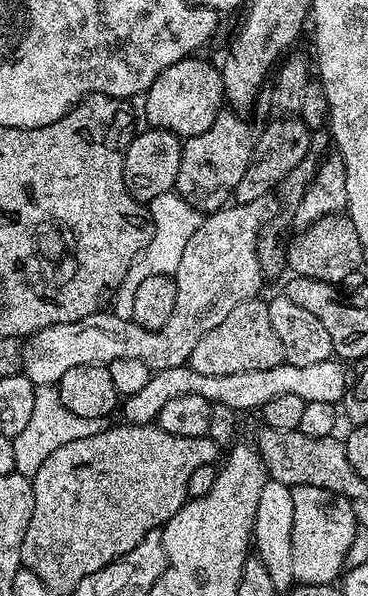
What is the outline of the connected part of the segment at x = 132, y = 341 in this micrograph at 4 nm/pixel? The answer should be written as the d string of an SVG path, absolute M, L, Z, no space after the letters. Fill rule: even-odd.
M264 200L252 201L246 205L230 203L224 209L216 209L202 220L199 231L191 235L187 248L183 251L183 259L179 259L177 272L172 280L175 287L175 305L171 310L167 323L159 330L144 330L136 323L127 319L119 319L112 311L92 313L83 319L75 319L75 323L59 323L46 329L40 329L38 333L29 334L21 347L21 368L27 379L31 379L34 387L38 385L56 386L61 376L71 367L83 367L84 365L108 366L115 359L139 359L151 371L166 369L167 367L179 367L186 364L195 351L195 343L211 331L211 327L223 323L228 313L235 311L239 303L252 301L263 284L259 259L257 258L257 232L267 220Z

